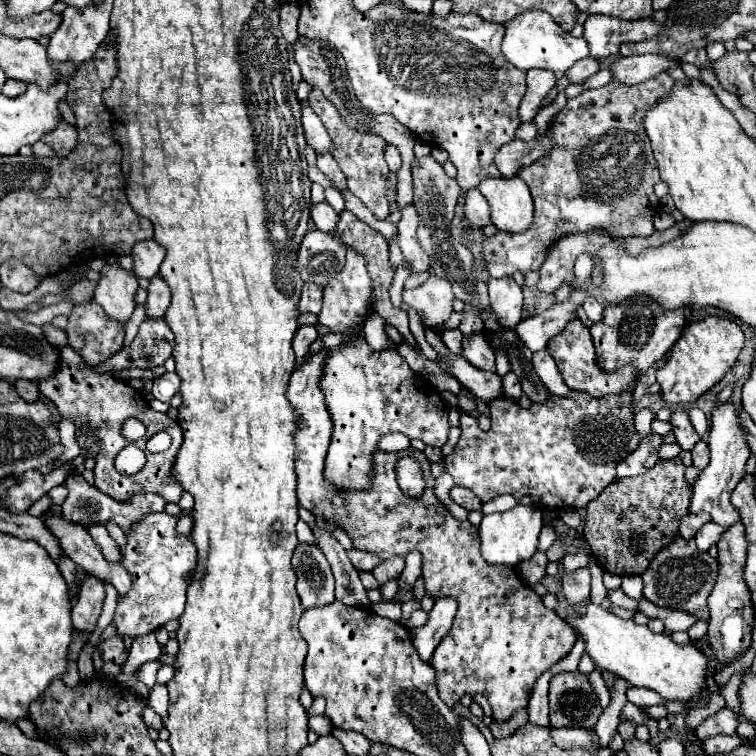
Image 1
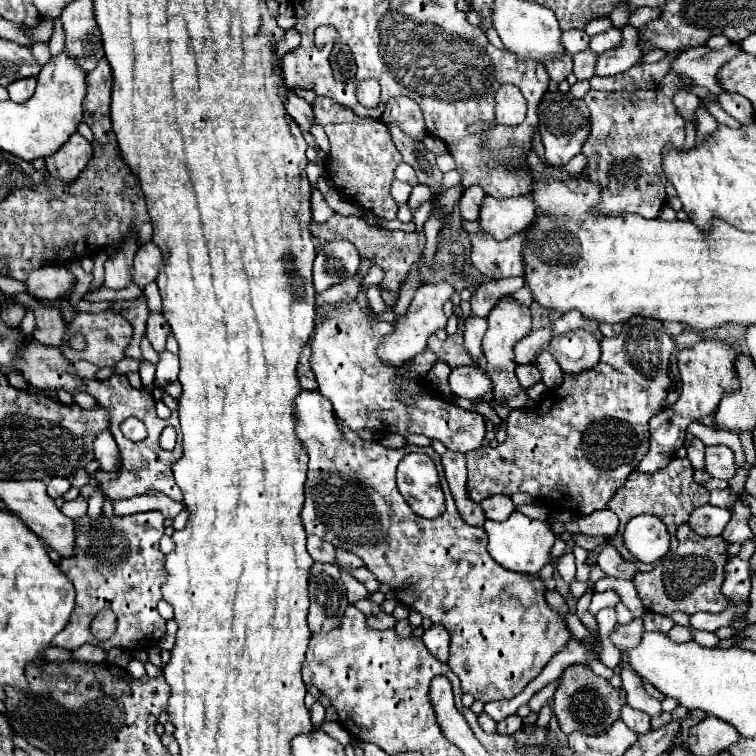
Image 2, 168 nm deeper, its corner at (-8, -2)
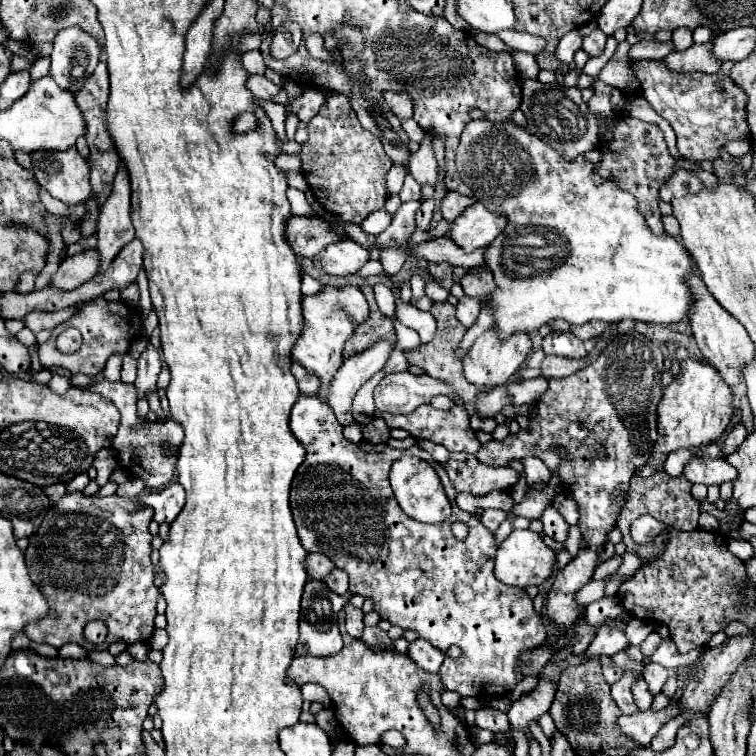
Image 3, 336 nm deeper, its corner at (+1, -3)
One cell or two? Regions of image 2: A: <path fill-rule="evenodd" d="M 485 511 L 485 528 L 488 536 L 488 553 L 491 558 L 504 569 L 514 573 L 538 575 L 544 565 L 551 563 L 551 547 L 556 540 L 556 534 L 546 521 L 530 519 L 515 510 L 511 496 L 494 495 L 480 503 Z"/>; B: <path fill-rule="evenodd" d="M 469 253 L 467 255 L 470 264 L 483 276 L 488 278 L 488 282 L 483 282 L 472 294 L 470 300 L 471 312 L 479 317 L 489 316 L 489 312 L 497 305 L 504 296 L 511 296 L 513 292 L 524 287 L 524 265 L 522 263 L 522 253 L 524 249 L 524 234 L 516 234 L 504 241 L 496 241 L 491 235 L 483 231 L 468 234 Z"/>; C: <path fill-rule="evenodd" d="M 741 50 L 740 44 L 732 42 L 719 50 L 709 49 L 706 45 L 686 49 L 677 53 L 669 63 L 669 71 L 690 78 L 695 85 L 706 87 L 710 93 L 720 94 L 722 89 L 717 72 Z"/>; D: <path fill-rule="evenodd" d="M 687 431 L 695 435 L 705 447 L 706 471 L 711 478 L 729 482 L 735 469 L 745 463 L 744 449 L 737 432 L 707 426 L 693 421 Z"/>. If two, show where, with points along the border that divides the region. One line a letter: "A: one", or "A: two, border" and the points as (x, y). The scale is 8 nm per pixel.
A: two, border (515, 510), (499, 521), (486, 519)
B: two, border (521, 276), (504, 277), (488, 280)
C: one
D: two, border (706, 446), (720, 443), (726, 444), (733, 452), (733, 461), (736, 467)

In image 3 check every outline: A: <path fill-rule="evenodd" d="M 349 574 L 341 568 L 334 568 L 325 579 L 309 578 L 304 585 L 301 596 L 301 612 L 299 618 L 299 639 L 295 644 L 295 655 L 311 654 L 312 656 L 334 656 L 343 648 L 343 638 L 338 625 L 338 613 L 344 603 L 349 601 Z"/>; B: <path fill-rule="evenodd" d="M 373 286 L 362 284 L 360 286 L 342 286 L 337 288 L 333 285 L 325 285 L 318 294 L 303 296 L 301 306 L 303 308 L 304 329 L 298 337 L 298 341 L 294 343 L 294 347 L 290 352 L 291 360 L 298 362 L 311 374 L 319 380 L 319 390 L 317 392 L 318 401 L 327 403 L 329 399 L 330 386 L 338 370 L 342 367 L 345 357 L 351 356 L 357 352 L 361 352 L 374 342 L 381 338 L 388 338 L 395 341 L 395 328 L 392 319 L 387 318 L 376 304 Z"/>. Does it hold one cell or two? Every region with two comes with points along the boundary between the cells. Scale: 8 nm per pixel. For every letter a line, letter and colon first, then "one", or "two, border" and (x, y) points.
A: two, border (325, 579), (325, 584), (335, 593), (347, 596)
B: two, border (359, 286), (370, 308), (369, 316), (345, 342), (345, 356)

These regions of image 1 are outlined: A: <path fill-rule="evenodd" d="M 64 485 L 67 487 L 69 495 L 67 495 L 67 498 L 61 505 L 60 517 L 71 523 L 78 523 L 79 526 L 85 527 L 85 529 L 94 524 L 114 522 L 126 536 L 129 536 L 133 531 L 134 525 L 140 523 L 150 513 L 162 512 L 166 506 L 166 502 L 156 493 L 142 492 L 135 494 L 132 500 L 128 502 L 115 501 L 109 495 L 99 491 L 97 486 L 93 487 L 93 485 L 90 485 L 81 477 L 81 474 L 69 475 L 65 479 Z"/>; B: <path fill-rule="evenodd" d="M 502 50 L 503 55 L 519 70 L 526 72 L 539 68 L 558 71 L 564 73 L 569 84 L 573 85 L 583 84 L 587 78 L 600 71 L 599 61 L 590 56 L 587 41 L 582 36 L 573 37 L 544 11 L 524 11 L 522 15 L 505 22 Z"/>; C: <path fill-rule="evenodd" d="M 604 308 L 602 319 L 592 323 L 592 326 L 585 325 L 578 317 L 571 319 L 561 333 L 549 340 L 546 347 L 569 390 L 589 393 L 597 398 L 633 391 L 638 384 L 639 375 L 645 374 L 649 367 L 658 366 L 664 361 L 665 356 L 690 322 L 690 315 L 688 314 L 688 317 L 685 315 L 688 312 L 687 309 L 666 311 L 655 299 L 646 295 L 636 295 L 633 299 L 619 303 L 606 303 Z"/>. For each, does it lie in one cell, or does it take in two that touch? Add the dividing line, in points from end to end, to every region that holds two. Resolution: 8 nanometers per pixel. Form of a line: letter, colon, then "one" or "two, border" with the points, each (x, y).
A: one
B: two, border (590, 56), (576, 61), (565, 73)
C: two, border (590, 326), (591, 340), (599, 366), (605, 370), (612, 370), (629, 362), (639, 374)

